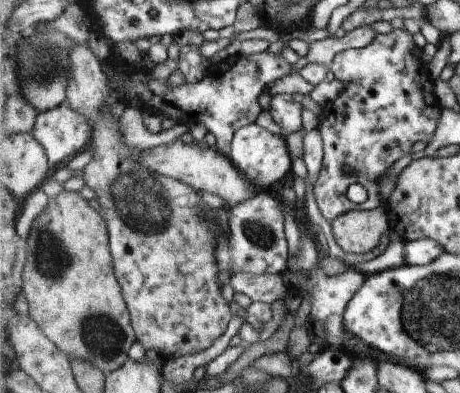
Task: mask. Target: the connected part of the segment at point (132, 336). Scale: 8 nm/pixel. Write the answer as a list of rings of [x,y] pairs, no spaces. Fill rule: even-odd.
[[[63,190],[57,196],[50,197],[48,208],[36,218],[27,238],[27,247],[28,260],[23,272],[23,293],[30,303],[31,318],[68,356],[90,360],[106,375],[122,368],[129,362],[128,352],[136,342],[137,334],[127,299],[124,298],[119,278],[116,276],[115,259],[111,253],[111,235],[107,220],[101,212],[94,210],[78,191]]]

